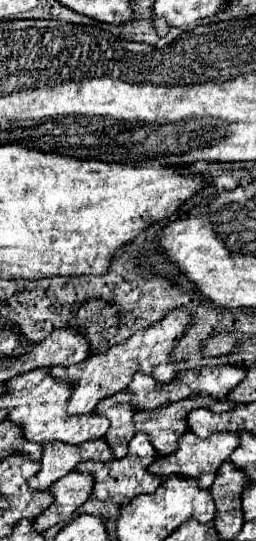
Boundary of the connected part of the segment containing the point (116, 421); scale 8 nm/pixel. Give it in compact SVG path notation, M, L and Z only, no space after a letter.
M121 391L117 395L107 397L105 401L99 401L97 409L95 409L97 415L107 417L111 423L111 427L107 429L103 439L109 443L109 449L115 459L121 459L127 455L127 443L133 437L131 419L133 419L135 409L131 407L129 399L131 399L131 395L127 391Z

